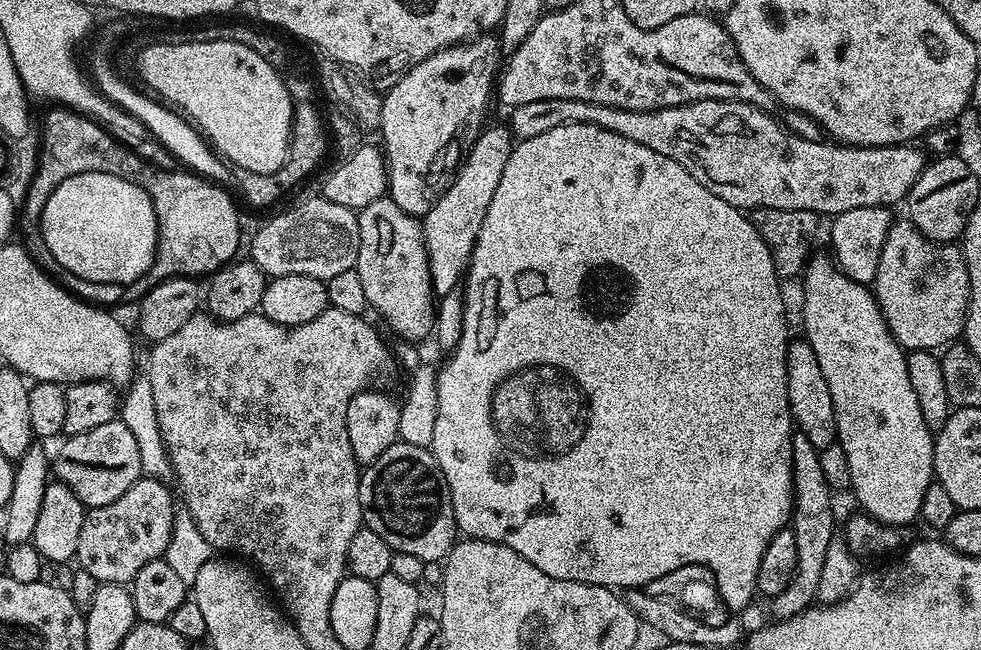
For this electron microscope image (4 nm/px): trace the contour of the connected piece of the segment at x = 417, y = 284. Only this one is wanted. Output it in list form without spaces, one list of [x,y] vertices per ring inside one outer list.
[[[390,198],[370,202],[358,212],[358,278],[366,290],[368,307],[377,312],[404,340],[431,337],[436,322],[432,279],[424,229],[417,217],[406,214]]]

